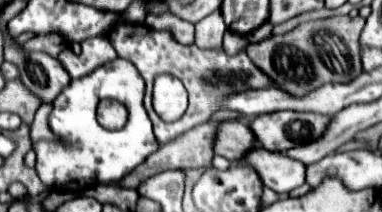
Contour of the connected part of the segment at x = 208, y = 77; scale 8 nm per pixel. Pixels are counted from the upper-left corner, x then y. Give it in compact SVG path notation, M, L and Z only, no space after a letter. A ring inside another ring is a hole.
M120 20L110 28L108 40L118 54L126 54L126 58L138 68L140 76L144 78L146 112L154 124L154 134L160 144L170 142L176 136L188 132L190 128L208 122L210 114L216 112L212 104L214 104L214 98L218 98L218 94L230 94L230 90L250 90L250 88L274 86L266 78L266 74L262 74L262 70L258 70L250 62L250 58L246 54L238 54L238 58L230 58L224 50L200 50L198 46L182 46L170 38L170 32L152 30L152 28L146 28L144 24L130 24L130 22ZM162 72L168 72L168 74L180 78L190 94L190 104L188 104L188 110L182 116L182 120L164 122L152 108L152 82Z

